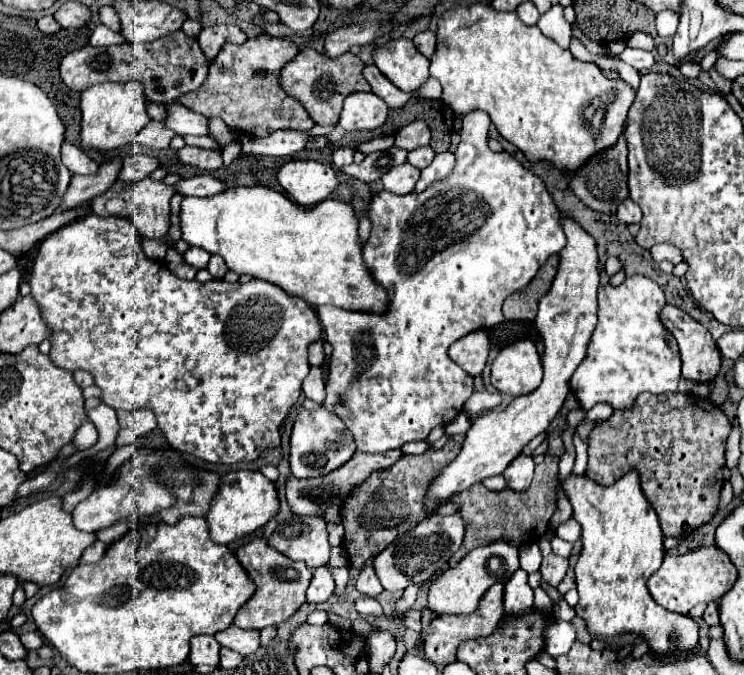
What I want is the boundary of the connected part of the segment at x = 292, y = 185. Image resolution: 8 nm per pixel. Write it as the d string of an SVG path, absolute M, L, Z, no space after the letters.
M289 161L277 173L279 185L303 207L313 207L327 199L339 185L333 167L319 161Z

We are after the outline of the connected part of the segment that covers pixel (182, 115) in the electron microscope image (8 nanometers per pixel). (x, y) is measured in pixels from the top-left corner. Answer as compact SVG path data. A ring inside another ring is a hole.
M163 103L165 119L163 123L177 135L207 135L207 119L193 113L181 103Z

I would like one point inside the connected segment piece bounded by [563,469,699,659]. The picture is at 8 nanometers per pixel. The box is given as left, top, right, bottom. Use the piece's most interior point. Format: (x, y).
(622, 547)

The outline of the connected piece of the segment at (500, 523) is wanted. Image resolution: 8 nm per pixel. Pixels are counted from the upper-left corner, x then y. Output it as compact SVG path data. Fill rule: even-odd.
M545 455L545 461L535 467L531 489L525 493L513 493L513 491L491 493L481 483L475 483L471 489L455 493L455 497L451 497L449 501L459 505L459 515L465 521L465 539L461 549L449 559L449 567L455 567L473 547L489 545L491 541L503 537L503 533L515 533L515 527L519 529L519 521L527 525L527 533L535 533L535 525L541 525L541 537L543 537L553 513L557 511L557 483L559 483L557 465L559 465L559 457Z

